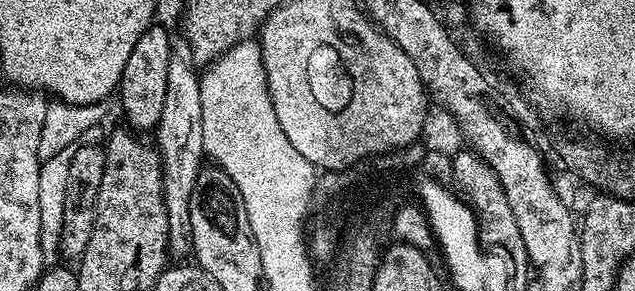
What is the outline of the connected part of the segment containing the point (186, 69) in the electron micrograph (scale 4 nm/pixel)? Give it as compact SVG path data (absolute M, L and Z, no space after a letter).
M182 36L172 37L171 59L169 60L169 81L165 88L165 105L161 112L161 120L153 131L153 142L163 162L163 199L165 200L165 220L169 224L167 248L176 259L192 253L191 221L189 220L189 204L193 200L193 188L199 179L200 170L205 166L203 145L205 136L201 132L201 88L200 73L195 72L196 63L191 56L191 46Z

